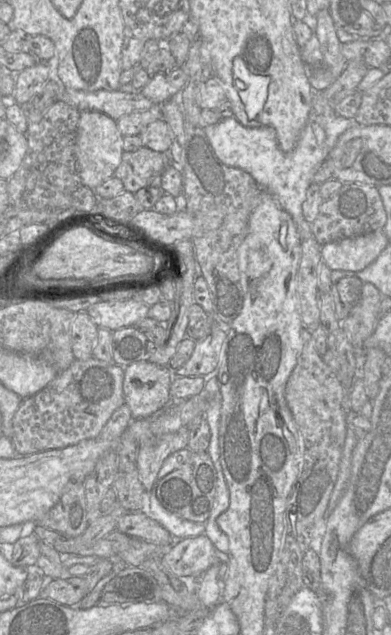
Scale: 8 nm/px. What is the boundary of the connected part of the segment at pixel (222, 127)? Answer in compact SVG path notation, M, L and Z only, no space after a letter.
M312 111L296 146L290 152L281 150L273 127L246 127L233 116L222 118L218 123L205 127L204 131L216 157L227 166L249 173L260 188L270 193L279 206L290 214L301 240L306 240L313 237L310 224L302 213L307 189L339 137L355 125L359 125L355 118L326 117Z

